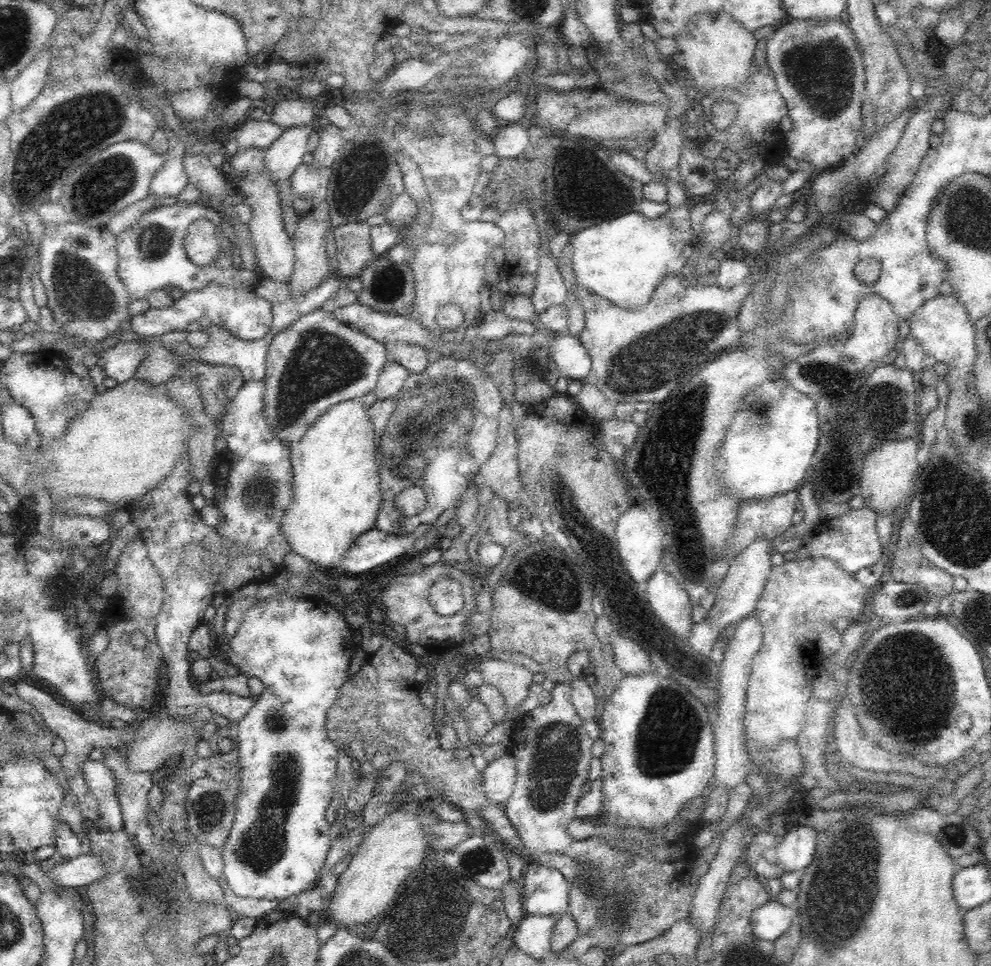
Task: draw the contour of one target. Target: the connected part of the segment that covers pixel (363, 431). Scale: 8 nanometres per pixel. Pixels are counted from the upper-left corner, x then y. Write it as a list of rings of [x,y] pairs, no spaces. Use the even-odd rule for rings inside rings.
[[[360,399],[330,407],[291,448],[292,499],[280,531],[292,552],[318,568],[341,565],[352,543],[375,526],[382,503],[374,425]]]

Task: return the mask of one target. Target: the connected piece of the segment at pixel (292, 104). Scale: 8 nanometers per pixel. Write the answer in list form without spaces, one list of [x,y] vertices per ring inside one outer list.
[[[284,100],[272,112],[270,122],[283,129],[308,127],[314,120],[314,110],[304,100]]]

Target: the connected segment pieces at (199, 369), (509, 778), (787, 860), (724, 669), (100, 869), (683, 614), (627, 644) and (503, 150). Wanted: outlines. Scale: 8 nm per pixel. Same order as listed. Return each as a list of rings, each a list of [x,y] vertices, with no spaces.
[[[194,360],[184,361],[166,382],[178,377],[196,383],[205,416],[219,419],[245,383],[241,371],[234,367]]]
[[[506,752],[488,763],[482,771],[483,787],[488,800],[505,804],[512,794],[516,780],[516,761]]]
[[[796,824],[788,828],[775,846],[775,863],[784,872],[804,870],[812,862],[817,845],[818,831],[807,825]]]
[[[746,615],[736,627],[734,634],[729,638],[727,644],[727,651],[724,653],[724,658],[721,660],[719,668],[719,687],[718,694],[719,699],[717,700],[717,717],[716,722],[712,724],[715,734],[715,773],[714,777],[716,780],[716,787],[726,788],[727,790],[734,788],[734,786],[742,783],[746,774],[757,769],[757,763],[753,761],[753,757],[750,756],[747,747],[747,736],[744,727],[744,718],[746,712],[746,701],[747,701],[747,688],[751,677],[751,666],[753,658],[758,654],[760,646],[763,642],[763,630],[762,623],[758,620],[756,615]]]
[[[80,853],[76,858],[66,859],[62,864],[53,866],[46,875],[60,887],[70,886],[78,889],[104,876],[104,865],[100,857],[92,853]]]
[[[663,566],[646,584],[647,599],[654,614],[672,634],[687,640],[696,622],[686,589]]]
[[[619,630],[612,632],[608,649],[615,658],[615,665],[625,674],[646,672],[653,666],[647,652],[635,640],[624,636]]]
[[[517,122],[503,123],[493,136],[495,155],[500,159],[519,158],[530,142],[529,128]]]

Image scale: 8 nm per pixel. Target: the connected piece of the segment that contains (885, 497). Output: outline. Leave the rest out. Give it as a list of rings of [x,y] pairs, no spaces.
[[[913,438],[908,440],[890,440],[874,448],[864,456],[863,470],[860,474],[861,495],[866,507],[871,508],[877,515],[892,514],[903,502],[913,497],[913,488],[918,478],[920,465],[917,462],[919,446]]]

